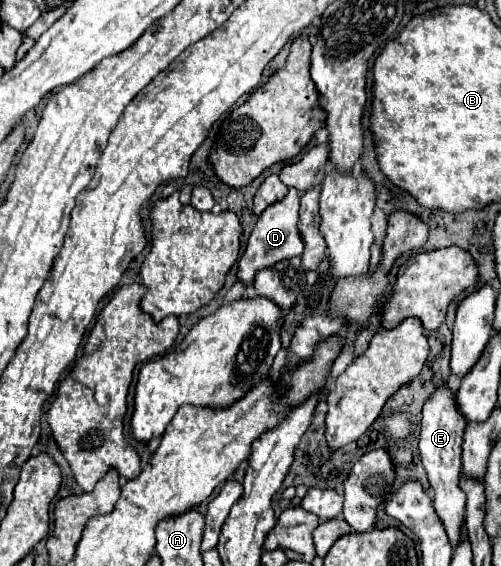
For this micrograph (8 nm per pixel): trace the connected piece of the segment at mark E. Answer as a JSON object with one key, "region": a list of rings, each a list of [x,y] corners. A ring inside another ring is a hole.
{"region":[[[448,384],[438,386],[422,410],[420,458],[422,458],[424,470],[426,470],[428,480],[430,480],[430,488],[434,490],[436,514],[440,516],[452,546],[456,546],[460,542],[460,524],[464,520],[464,506],[466,506],[466,496],[464,496],[462,488],[458,486],[458,478],[462,472],[460,456],[462,456],[464,426],[466,426],[466,420],[464,420],[464,416],[460,416],[458,408],[456,408],[454,392],[450,392]]]}

